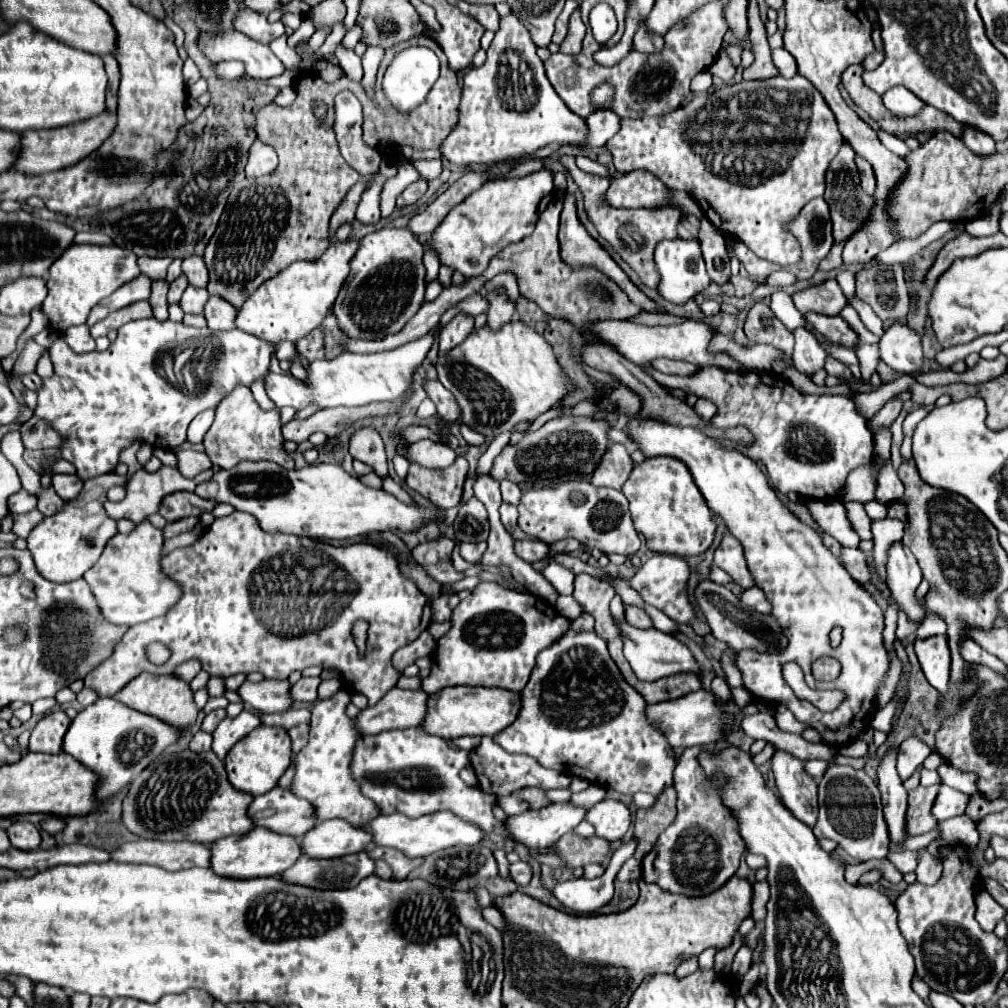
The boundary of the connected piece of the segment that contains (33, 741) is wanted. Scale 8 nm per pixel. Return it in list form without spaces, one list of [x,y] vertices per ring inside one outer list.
[[[64,710],[48,714],[34,726],[30,734],[30,752],[46,752],[46,754],[62,752],[62,740],[68,728],[70,718],[64,714]]]

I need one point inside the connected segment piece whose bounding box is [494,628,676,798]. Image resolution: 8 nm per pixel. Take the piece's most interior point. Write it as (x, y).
(577, 717)

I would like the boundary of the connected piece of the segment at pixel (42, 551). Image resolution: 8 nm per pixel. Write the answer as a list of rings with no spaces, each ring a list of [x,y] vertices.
[[[114,472],[84,482],[82,492],[74,500],[66,500],[64,508],[44,518],[28,536],[28,550],[34,556],[38,572],[50,582],[72,582],[96,564],[106,542],[118,532],[116,522],[106,514],[104,500],[112,486],[126,486],[128,478]]]

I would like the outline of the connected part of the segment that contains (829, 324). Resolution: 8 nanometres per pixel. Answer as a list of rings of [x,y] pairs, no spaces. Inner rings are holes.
[[[806,314],[806,318],[814,324],[816,330],[820,330],[828,340],[834,344],[840,344],[844,348],[852,348],[852,344],[858,344],[856,332],[848,326],[848,322],[840,316],[822,316],[822,314]]]

